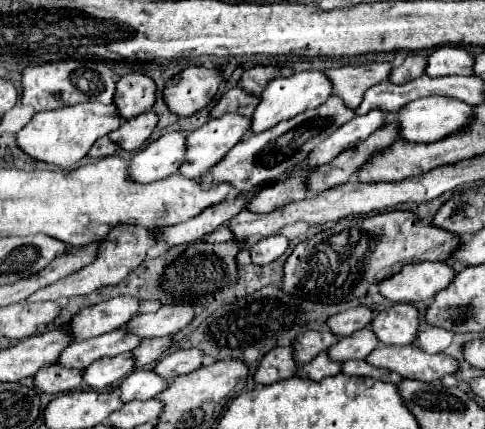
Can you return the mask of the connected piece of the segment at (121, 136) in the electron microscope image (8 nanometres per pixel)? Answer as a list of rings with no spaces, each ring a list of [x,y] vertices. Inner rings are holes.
[[[145,112],[139,114],[137,118],[131,118],[127,122],[123,122],[113,134],[109,134],[109,138],[121,146],[127,152],[133,152],[137,148],[143,146],[143,142],[151,136],[155,124],[157,124],[157,116],[153,112]]]

